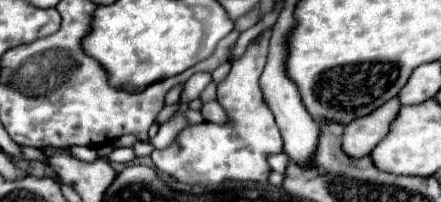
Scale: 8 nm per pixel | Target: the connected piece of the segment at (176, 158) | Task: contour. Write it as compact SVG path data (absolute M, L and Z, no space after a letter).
M270 29L264 31L260 43L248 45L246 53L232 61L232 71L218 85L218 103L226 109L230 123L216 125L206 121L196 127L186 127L170 147L162 151L156 149L152 153L152 161L160 171L190 185L212 185L222 181L268 181L270 165L266 155L282 151L282 135L276 127L274 115L264 105L258 85L268 57L268 41Z

